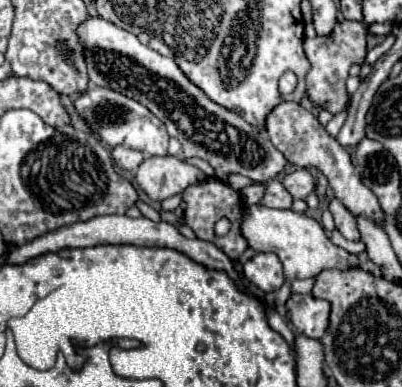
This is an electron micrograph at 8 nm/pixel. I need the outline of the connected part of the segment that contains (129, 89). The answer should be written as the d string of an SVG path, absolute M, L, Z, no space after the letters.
M101 17L87 19L77 33L85 45L91 83L123 93L145 105L165 123L169 135L179 139L183 145L183 157L199 157L207 161L215 171L215 179L227 181L227 175L235 173L249 177L255 183L267 183L285 171L287 161L283 153L273 147L269 137L259 129L253 129L253 125L249 125L239 113L209 101L209 97L205 97L205 93L185 77L185 73L181 73L171 57L159 55L143 45L133 33Z

